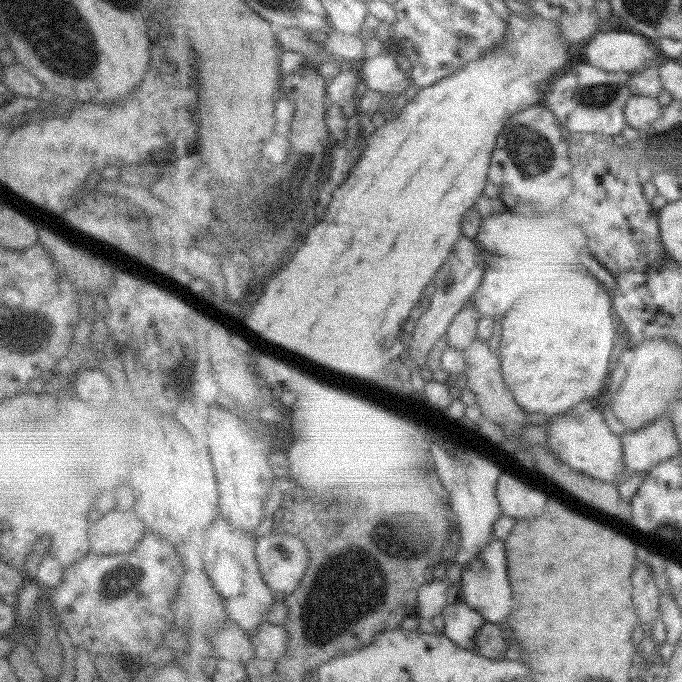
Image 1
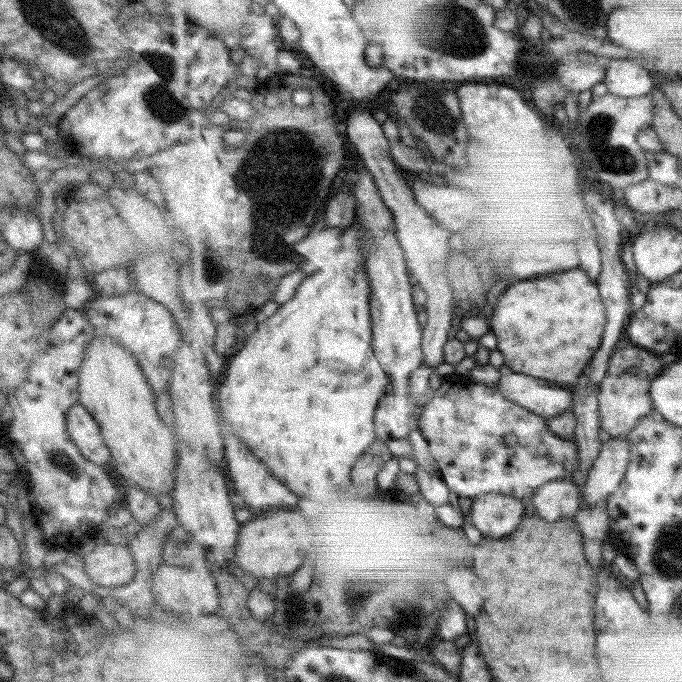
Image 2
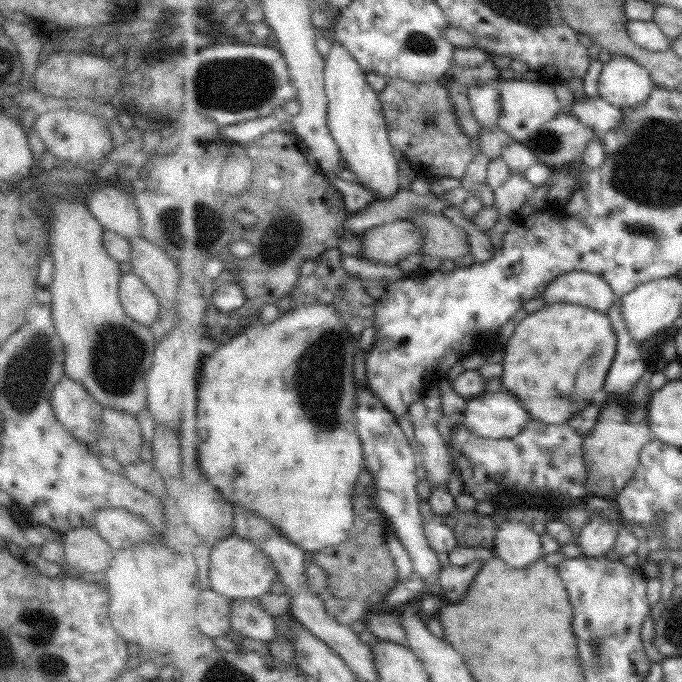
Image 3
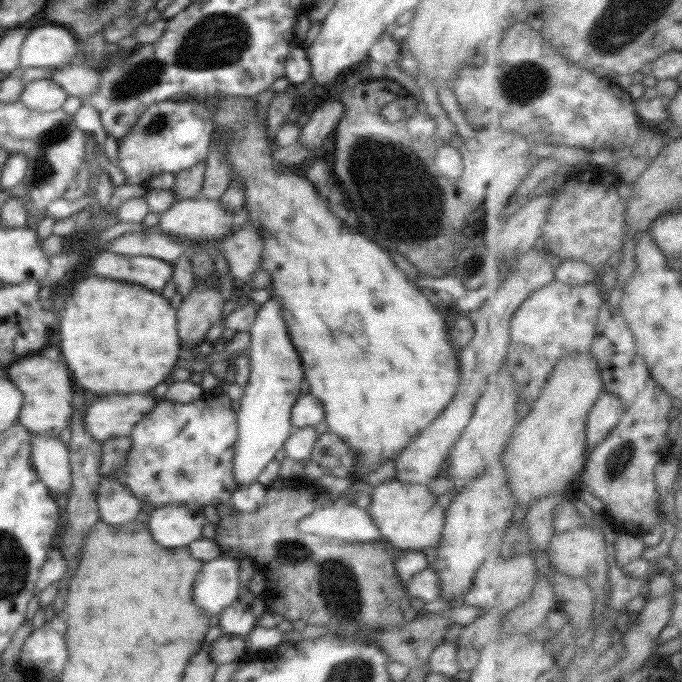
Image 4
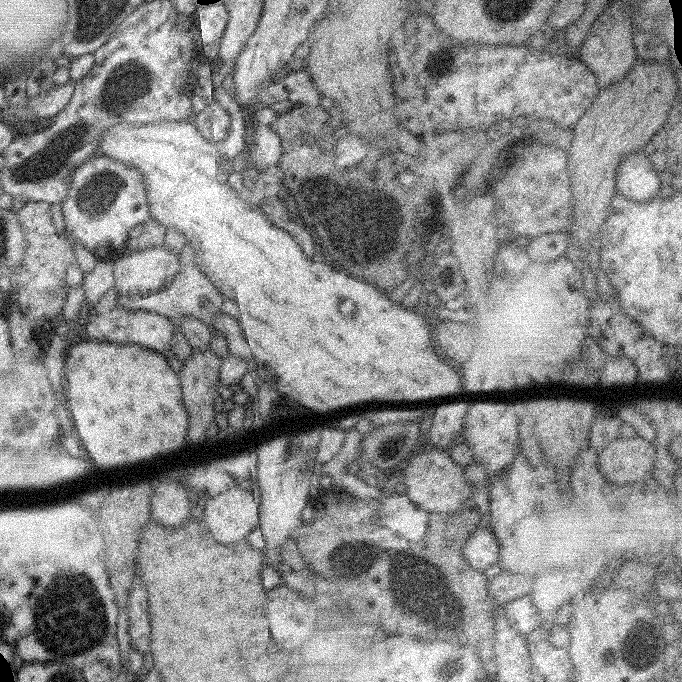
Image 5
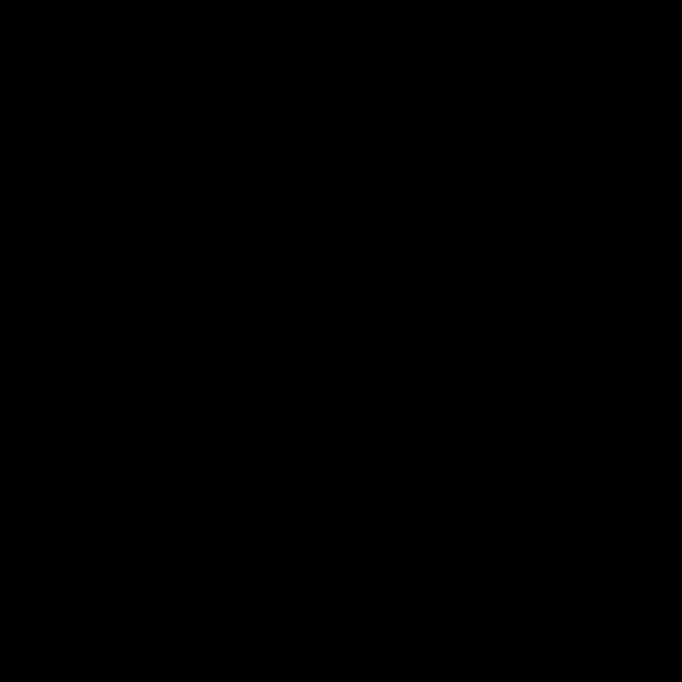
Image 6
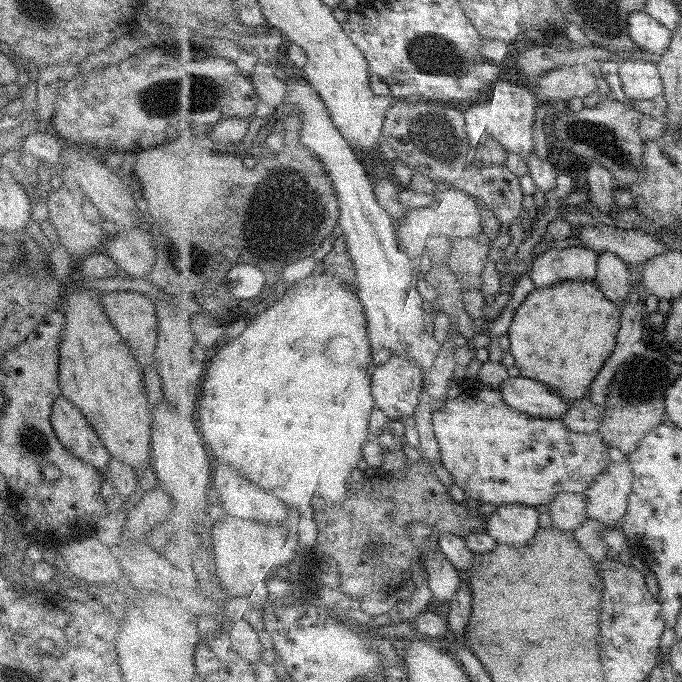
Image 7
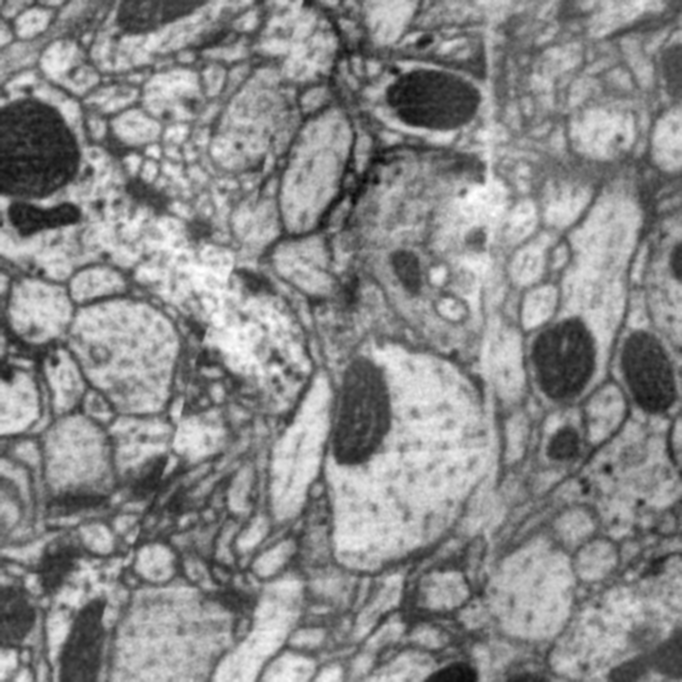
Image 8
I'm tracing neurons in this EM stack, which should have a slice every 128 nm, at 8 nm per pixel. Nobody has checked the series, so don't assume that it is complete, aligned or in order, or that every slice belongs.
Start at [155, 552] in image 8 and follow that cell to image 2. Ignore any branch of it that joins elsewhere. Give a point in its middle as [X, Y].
[498, 516]

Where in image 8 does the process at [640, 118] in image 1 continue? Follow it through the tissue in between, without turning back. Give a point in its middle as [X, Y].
[59, 59]

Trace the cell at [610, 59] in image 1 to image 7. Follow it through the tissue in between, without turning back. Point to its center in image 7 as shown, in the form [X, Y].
[652, 37]

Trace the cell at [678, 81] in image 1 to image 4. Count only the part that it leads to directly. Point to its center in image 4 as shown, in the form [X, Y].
[3, 59]

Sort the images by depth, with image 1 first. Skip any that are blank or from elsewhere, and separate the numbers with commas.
1, 5, 4, 2, 7, 3, 8

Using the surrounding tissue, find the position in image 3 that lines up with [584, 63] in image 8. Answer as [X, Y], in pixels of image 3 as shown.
[94, 52]

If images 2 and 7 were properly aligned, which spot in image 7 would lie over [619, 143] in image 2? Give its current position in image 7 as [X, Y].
[633, 148]

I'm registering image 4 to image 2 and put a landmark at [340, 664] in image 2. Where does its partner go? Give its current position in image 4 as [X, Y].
[350, 649]

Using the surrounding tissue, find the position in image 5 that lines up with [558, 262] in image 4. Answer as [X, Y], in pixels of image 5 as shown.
[528, 237]

